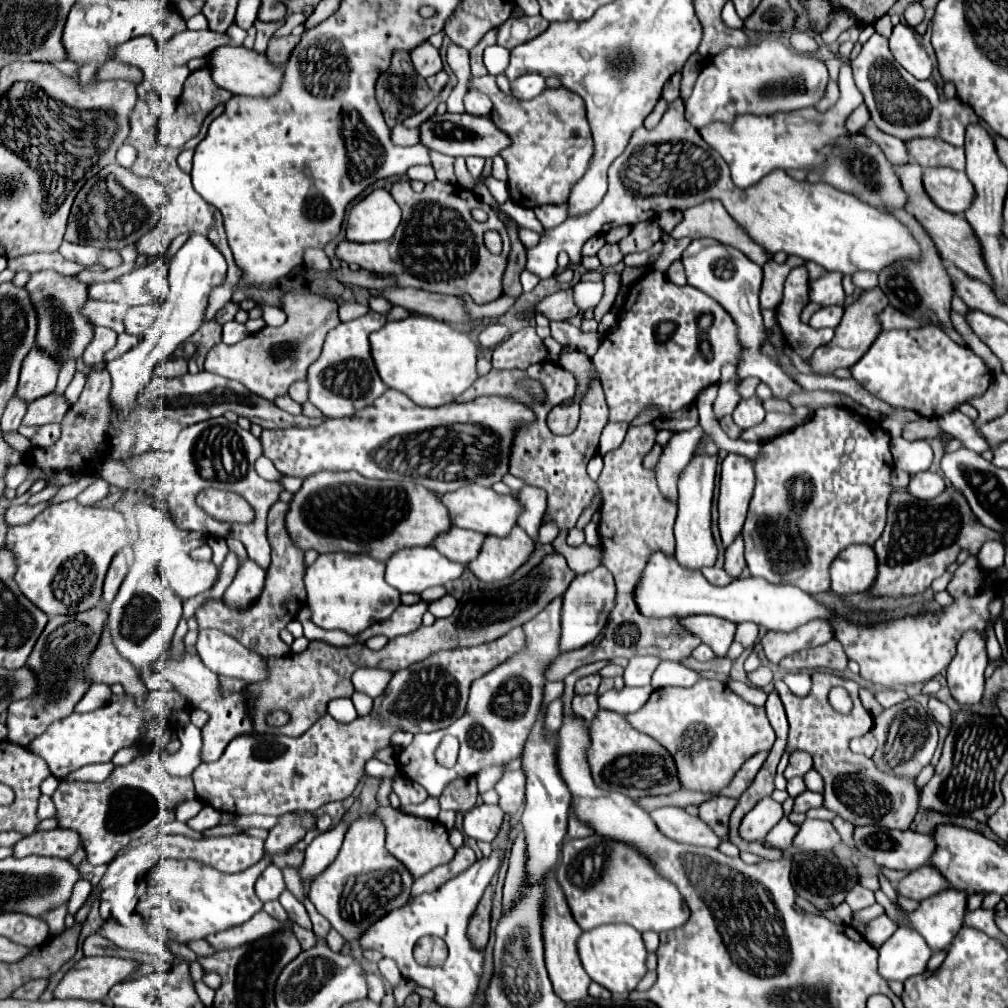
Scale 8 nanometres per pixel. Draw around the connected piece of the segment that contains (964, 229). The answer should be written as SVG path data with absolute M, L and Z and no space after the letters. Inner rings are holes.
M915 162L901 164L901 166L895 166L895 174L897 174L897 178L899 178L899 182L901 182L901 186L903 186L905 194L907 194L907 204L903 206L903 210L911 212L915 216L915 220L919 220L919 224L923 224L923 228L927 228L927 234L935 242L939 256L945 262L955 264L957 268L961 268L969 276L973 276L977 280L983 280L985 284L991 284L991 276L987 274L987 266L985 266L985 262L981 258L981 246L979 246L971 226L967 224L967 220L963 220L961 214L949 214L949 212L937 208L931 202L931 198L927 196L925 188L923 188L923 180L921 180L923 168L919 164L915 164Z

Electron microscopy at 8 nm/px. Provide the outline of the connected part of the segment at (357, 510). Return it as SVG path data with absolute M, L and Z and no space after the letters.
M325 470L305 478L301 490L293 494L293 500L289 502L289 510L285 516L285 528L293 544L303 552L317 550L319 554L325 554L325 552L365 554L375 560L387 562L391 552L397 552L399 548L429 546L439 532L445 532L447 528L451 528L451 522L441 500L419 484L395 482L395 480L371 480L361 476L359 472Z

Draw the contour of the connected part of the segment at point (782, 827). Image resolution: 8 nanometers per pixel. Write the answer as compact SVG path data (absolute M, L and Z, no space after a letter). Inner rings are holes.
M783 816L771 830L769 834L765 836L765 842L773 848L779 848L779 850L789 850L791 848L791 842L795 838L795 834L799 832L799 824L793 824L787 816Z

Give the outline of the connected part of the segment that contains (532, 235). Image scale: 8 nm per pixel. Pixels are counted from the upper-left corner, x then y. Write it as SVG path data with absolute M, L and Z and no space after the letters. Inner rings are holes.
M521 228L521 230L519 230L519 240L523 242L525 248L533 248L533 246L539 244L539 234L537 234L537 232L531 232L531 230L527 230L527 228Z

